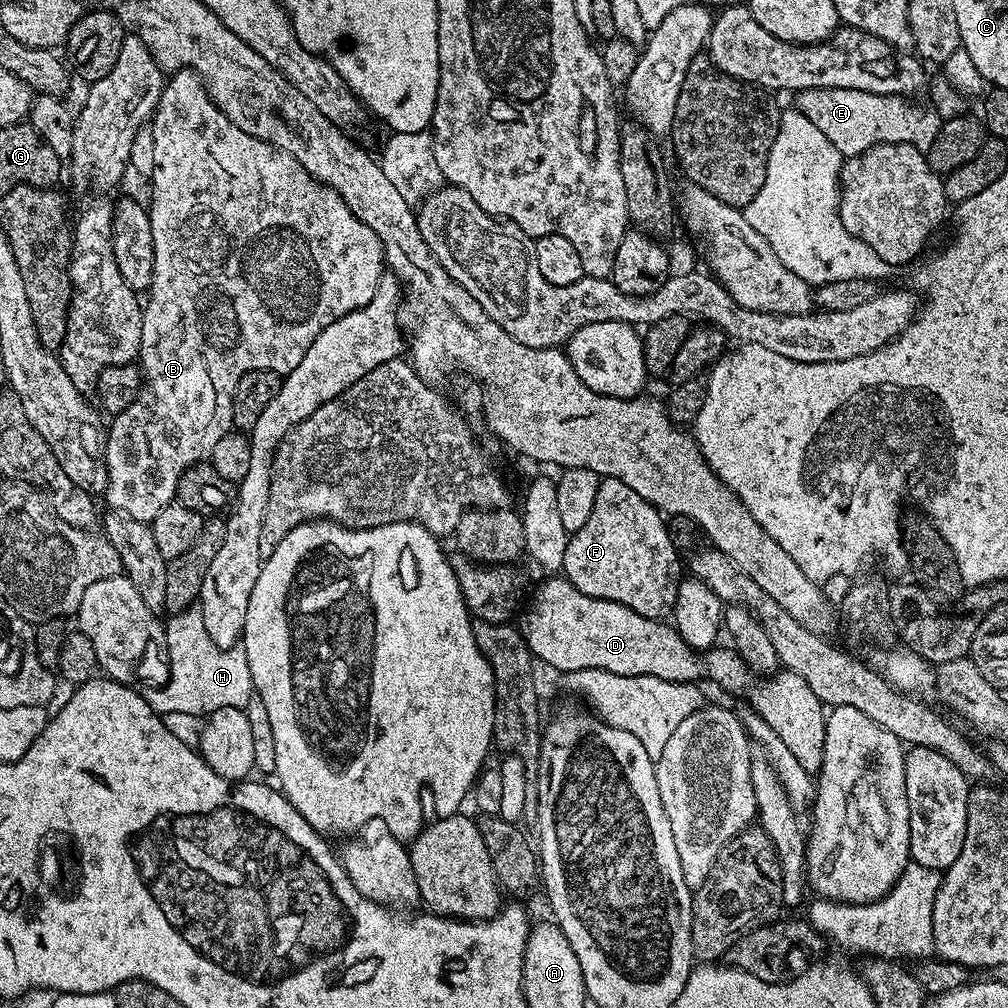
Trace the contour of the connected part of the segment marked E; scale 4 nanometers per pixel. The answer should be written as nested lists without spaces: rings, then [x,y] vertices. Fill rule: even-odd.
[[[805,88],[804,91],[795,93],[794,107],[797,112],[806,114],[830,142],[834,142],[837,153],[847,158],[857,156],[870,150],[876,144],[912,144],[919,152],[927,153],[929,146],[938,138],[938,130],[942,119],[932,106],[924,109],[920,104],[912,104],[911,99],[902,96],[879,96],[870,94],[866,90],[842,90],[841,88]]]

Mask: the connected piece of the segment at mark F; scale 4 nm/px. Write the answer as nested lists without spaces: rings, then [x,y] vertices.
[[[606,476],[598,486],[598,498],[594,498],[594,510],[590,510],[590,518],[586,518],[582,530],[569,535],[562,575],[590,598],[618,602],[651,620],[664,620],[671,617],[678,598],[678,586],[682,579],[682,560],[679,558],[678,549],[670,538],[668,525],[661,512],[646,502],[646,498],[634,494],[626,482]]]

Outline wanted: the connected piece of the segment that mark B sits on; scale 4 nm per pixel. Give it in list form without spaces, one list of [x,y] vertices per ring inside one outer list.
[[[181,68],[179,72],[171,73],[167,77],[150,124],[154,132],[154,164],[150,177],[152,204],[149,203],[147,209],[150,230],[154,234],[154,278],[143,305],[142,338],[138,357],[142,383],[136,400],[130,402],[126,410],[111,417],[112,424],[110,420],[104,455],[108,467],[107,507],[113,512],[121,512],[145,522],[152,521],[162,511],[162,506],[177,499],[180,479],[186,469],[207,461],[218,438],[233,431],[232,399],[238,378],[259,368],[268,368],[281,374],[294,370],[324,327],[370,302],[381,276],[386,272],[380,236],[374,234],[374,230],[370,230],[366,222],[362,222],[352,213],[350,206],[346,206],[335,188],[329,188],[315,180],[289,152],[283,152],[273,144],[246,134],[246,130],[238,130],[238,126],[234,126],[234,122],[230,122],[230,118],[226,118],[222,109],[208,97],[203,78],[191,68]]]

